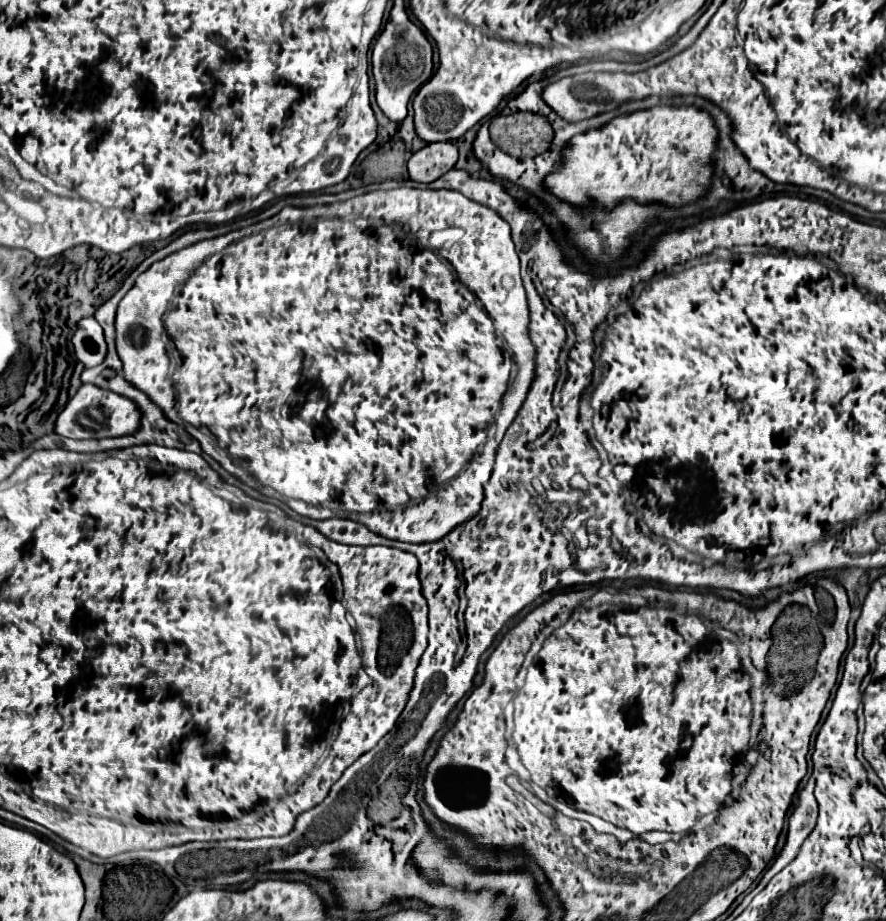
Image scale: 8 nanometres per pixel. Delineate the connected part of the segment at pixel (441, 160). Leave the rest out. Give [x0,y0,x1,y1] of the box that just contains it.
[407,141,457,183]

